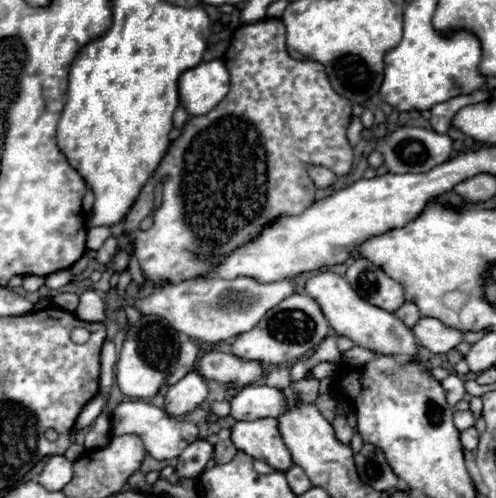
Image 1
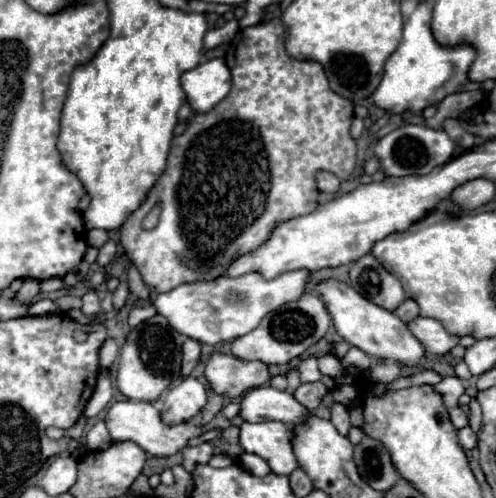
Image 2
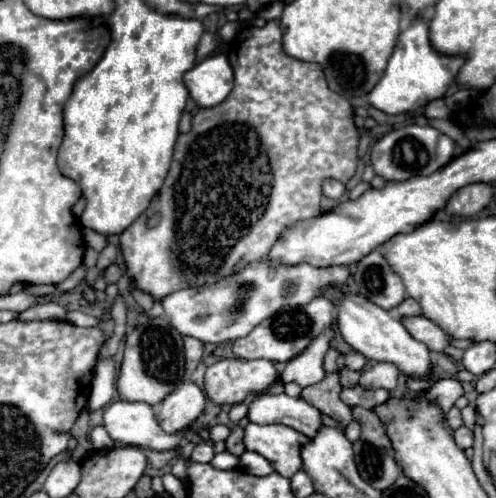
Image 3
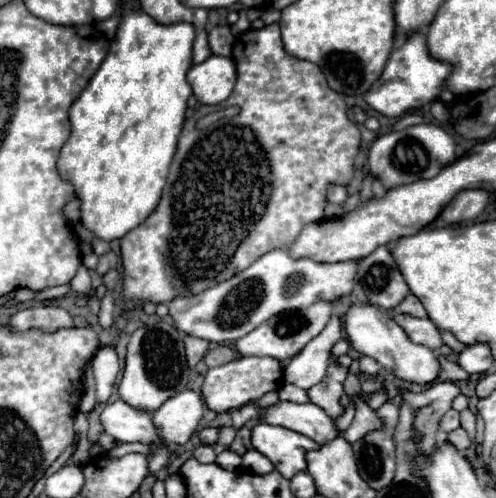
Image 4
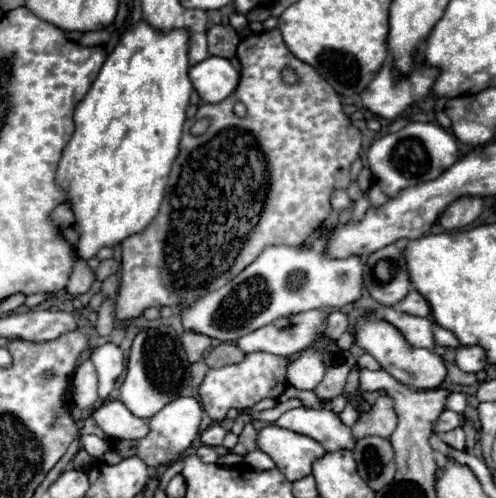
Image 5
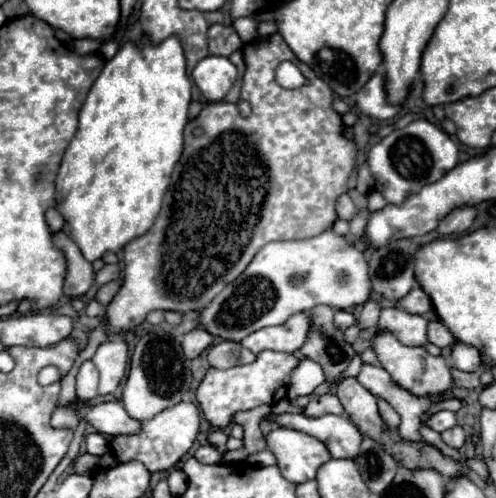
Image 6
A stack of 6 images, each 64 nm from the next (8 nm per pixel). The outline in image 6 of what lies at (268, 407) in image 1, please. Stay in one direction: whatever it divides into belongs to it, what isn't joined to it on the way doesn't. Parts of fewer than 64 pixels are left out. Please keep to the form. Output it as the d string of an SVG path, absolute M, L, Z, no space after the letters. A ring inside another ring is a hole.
M280 414L272 418L282 428L294 428L322 440L332 458L356 460L360 454L362 434L346 416L320 416L306 418L304 414Z

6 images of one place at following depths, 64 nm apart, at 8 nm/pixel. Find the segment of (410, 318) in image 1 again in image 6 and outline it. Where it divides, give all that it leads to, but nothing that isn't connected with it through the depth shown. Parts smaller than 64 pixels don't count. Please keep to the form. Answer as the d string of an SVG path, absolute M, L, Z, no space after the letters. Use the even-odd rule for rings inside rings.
M414 286L408 296L404 296L400 300L400 306L410 312L410 314L426 314L432 310L432 302L430 302L430 296L420 288L420 286Z

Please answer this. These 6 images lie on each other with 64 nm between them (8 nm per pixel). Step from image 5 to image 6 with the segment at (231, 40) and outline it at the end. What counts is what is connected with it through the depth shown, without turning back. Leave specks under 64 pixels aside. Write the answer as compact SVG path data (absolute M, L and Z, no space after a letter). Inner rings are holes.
M212 24L208 30L208 46L210 46L210 54L230 56L234 50L240 50L244 42L240 40L238 32L232 26Z

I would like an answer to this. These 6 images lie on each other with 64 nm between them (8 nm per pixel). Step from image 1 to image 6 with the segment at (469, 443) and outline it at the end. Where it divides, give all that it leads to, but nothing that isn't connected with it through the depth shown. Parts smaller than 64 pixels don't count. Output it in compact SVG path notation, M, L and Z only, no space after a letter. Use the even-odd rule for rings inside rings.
M454 426L446 432L442 432L442 440L450 446L450 448L460 448L464 444L464 430L460 426Z

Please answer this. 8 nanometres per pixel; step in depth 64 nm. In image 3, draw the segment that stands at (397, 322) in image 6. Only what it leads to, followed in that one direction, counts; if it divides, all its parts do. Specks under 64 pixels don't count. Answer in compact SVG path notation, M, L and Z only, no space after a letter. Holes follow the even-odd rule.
M418 316L418 318L400 318L402 326L410 332L410 336L418 342L424 342L428 346L428 350L432 352L442 352L448 346L448 338L446 334L426 316Z

